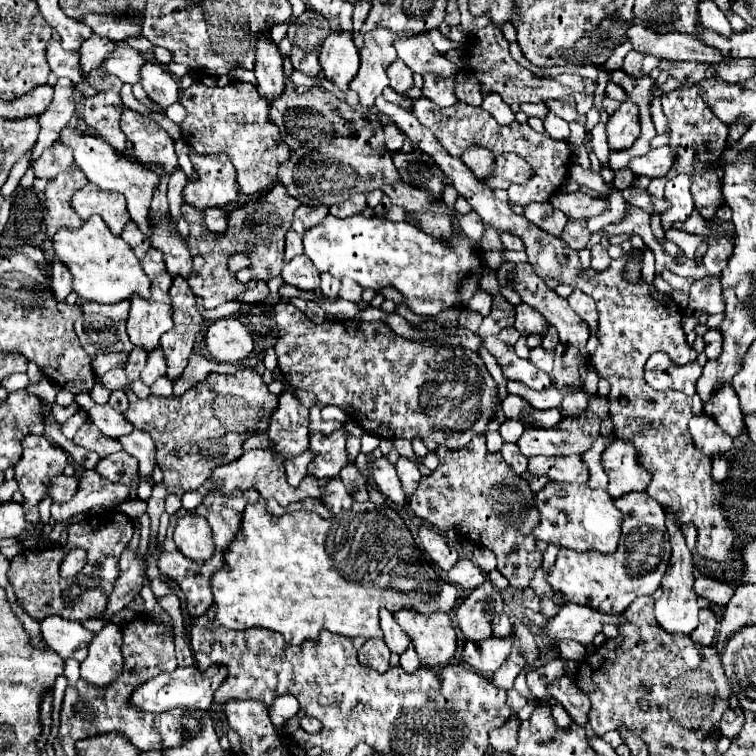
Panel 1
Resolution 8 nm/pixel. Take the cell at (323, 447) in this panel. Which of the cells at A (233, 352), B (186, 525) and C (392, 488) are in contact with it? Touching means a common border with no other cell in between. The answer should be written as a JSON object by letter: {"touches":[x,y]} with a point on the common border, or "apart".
{"A":"apart","B":"apart","C":"apart"}

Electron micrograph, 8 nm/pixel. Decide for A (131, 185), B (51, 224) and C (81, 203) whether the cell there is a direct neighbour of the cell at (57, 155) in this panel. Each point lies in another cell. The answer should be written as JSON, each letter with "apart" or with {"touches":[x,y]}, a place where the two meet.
{"A":{"touches":[69,146]},"B":{"touches":[57,175]},"C":"apart"}

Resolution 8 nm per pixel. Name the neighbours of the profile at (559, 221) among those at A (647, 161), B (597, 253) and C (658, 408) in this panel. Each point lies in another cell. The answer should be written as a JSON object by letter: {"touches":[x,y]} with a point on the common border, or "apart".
{"A":"apart","B":"apart","C":{"touches":[540,228]}}

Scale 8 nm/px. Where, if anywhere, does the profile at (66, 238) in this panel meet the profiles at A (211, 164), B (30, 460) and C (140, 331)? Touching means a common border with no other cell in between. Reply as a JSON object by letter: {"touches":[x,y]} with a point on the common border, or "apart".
{"A":"apart","B":"apart","C":{"touches":[150,282]}}

